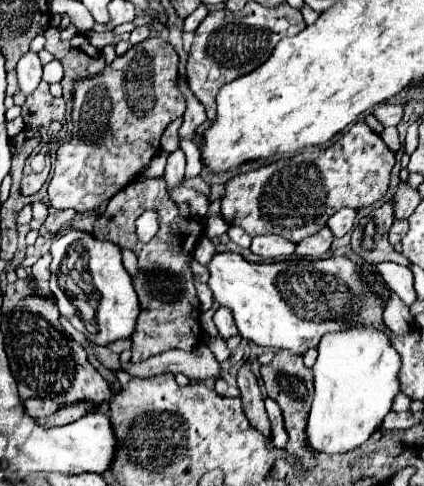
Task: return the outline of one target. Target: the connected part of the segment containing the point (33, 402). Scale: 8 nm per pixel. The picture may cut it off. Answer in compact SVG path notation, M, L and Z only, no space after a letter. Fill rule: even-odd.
M26 399L24 407L26 407L28 415L36 417L36 419L38 417L48 417L58 409L58 405L54 401L50 401L50 399Z

